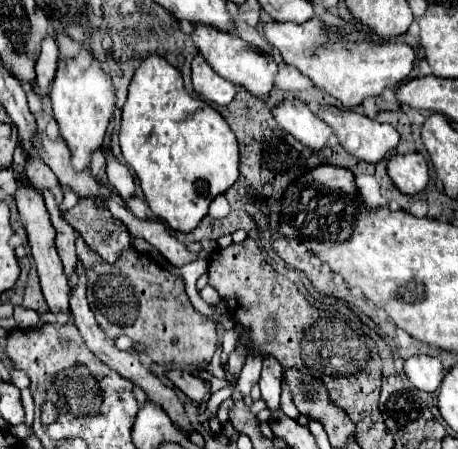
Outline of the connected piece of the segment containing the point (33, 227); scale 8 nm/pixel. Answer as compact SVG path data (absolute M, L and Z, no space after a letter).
M18 178L18 190L16 190L16 204L18 204L18 212L22 216L22 222L24 222L24 228L26 228L26 234L28 234L28 242L30 242L30 248L32 248L32 258L34 258L34 264L36 264L36 270L38 270L38 278L40 278L40 286L42 286L42 292L44 292L44 298L50 306L50 312L68 312L68 294L70 294L70 286L68 286L68 280L62 272L62 262L56 254L56 246L54 246L54 228L50 224L50 218L48 218L48 210L44 206L44 198L38 190L34 190L28 180L22 180Z

